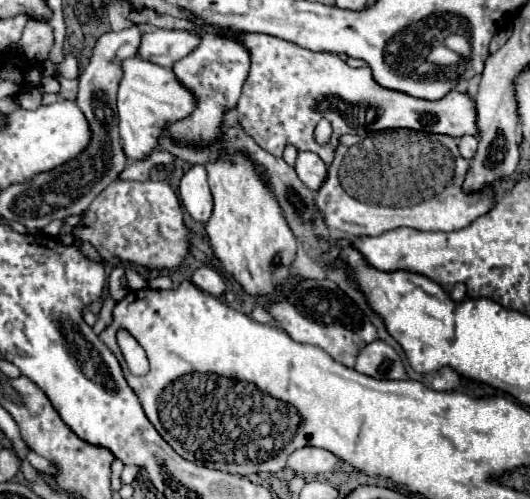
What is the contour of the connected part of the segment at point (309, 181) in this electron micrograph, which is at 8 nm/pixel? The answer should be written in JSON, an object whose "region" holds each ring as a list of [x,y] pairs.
{"region":[[[309,151],[299,153],[295,171],[309,189],[321,189],[321,185],[327,181],[327,175],[329,175],[329,167],[321,161],[321,157]]]}

